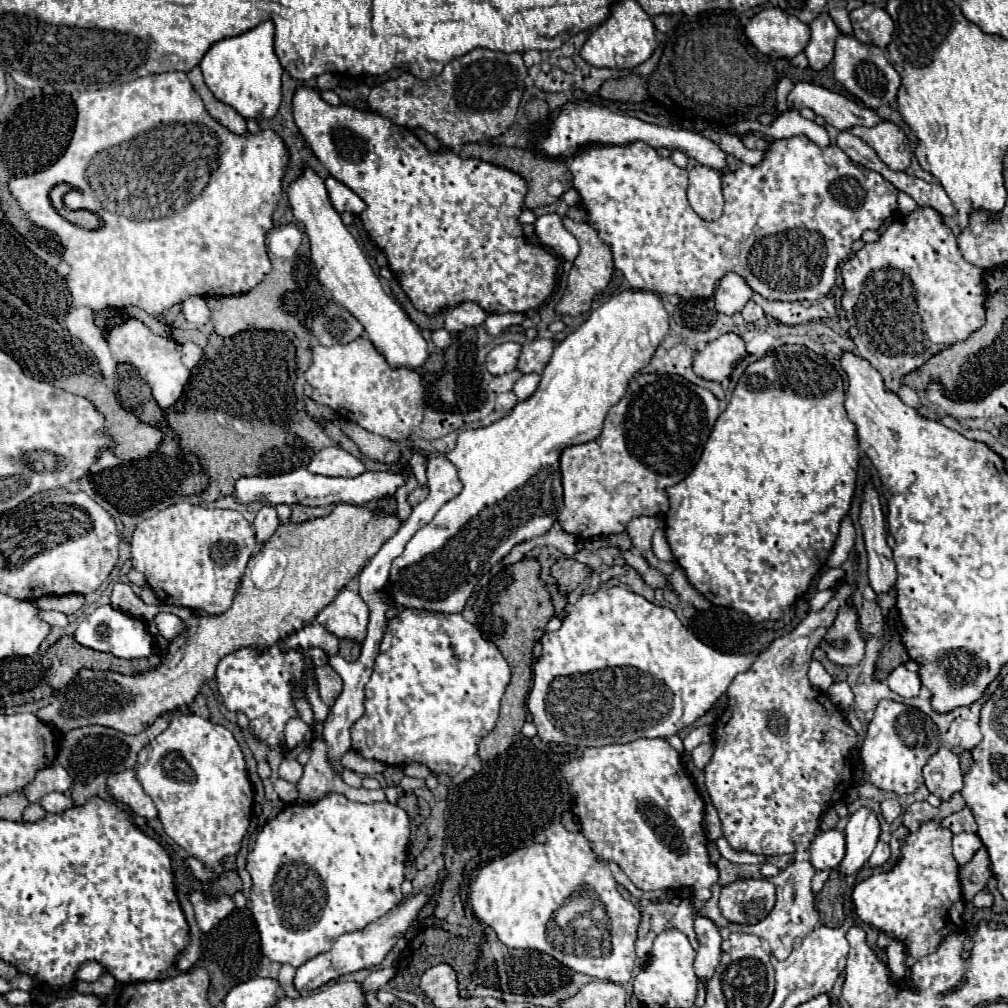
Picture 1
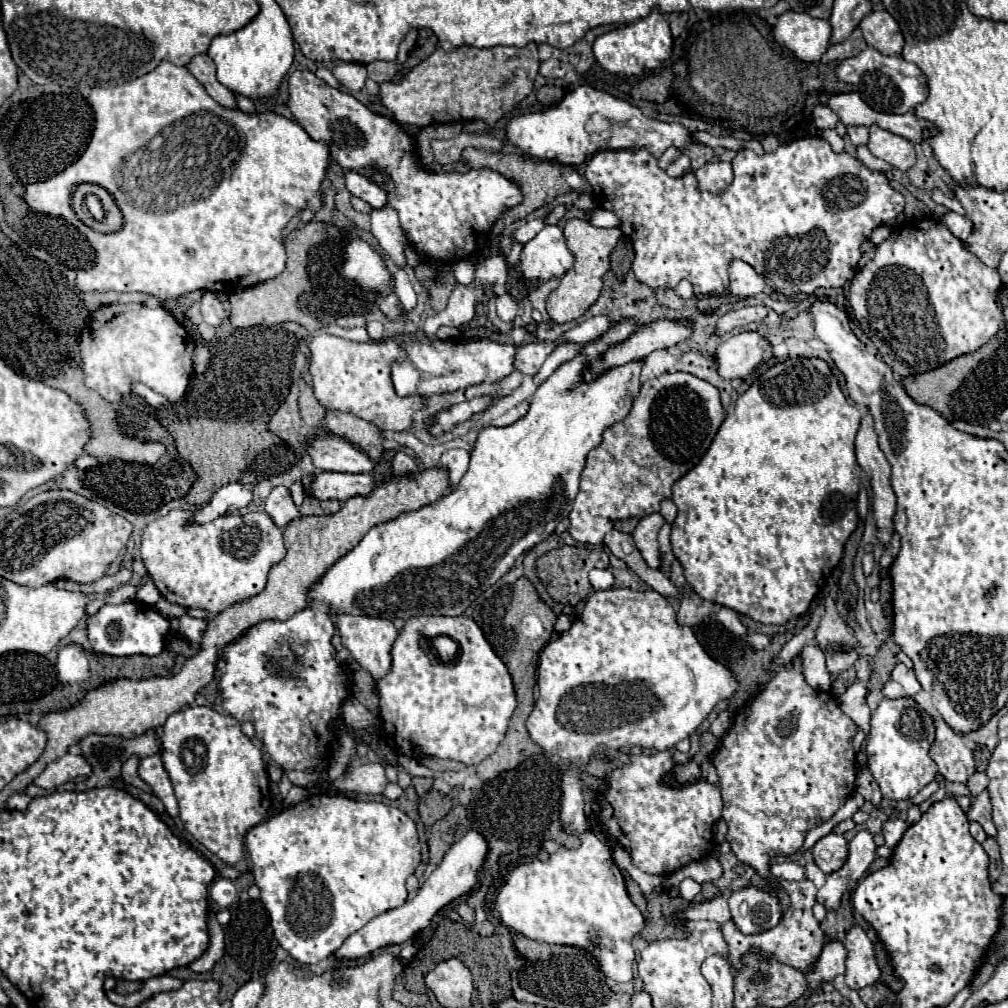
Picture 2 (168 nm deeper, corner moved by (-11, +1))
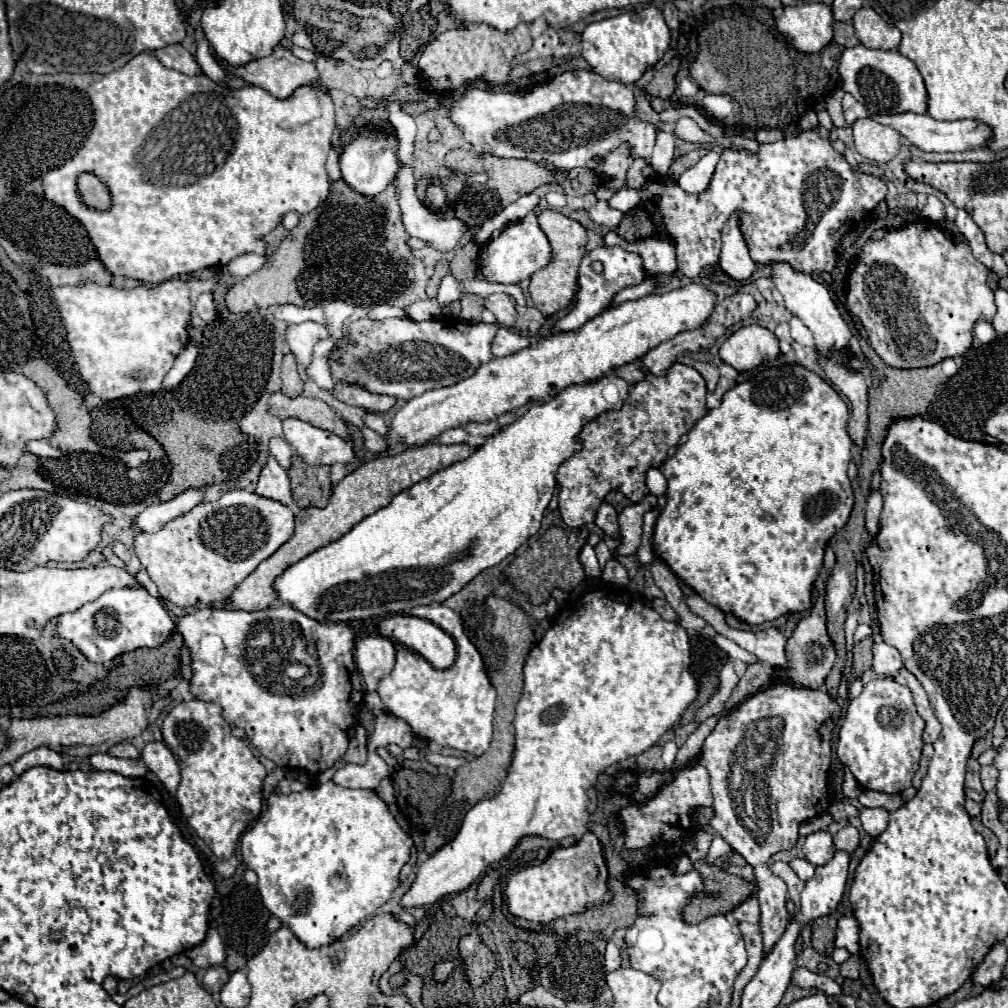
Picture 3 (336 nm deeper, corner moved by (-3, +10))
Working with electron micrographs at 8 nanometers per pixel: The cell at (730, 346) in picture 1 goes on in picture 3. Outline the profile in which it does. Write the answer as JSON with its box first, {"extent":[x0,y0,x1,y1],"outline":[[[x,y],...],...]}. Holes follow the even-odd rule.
{"extent":[720,324,780,372],"outline":[[[752,324],[736,330],[720,348],[720,358],[738,372],[748,372],[780,356],[778,338],[764,326]]]}

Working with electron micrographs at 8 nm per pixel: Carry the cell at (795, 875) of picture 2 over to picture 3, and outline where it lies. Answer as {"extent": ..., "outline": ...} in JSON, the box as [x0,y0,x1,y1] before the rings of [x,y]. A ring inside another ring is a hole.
{"extent":[790,858,814,880],"outline":[[[796,858],[796,860],[792,860],[790,862],[790,866],[792,866],[792,870],[800,876],[800,880],[810,880],[812,876],[814,876],[814,866],[808,862],[808,860],[800,860],[800,858]]]}

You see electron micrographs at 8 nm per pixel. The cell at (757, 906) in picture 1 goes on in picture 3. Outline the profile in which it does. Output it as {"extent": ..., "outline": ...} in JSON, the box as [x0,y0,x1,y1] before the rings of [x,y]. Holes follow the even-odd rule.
{"extent":[732,896,760,924],"outline":[[[752,896],[748,900],[744,900],[740,906],[736,906],[732,910],[732,916],[738,920],[738,922],[750,922],[750,924],[758,924],[760,920],[760,906],[758,906],[758,900]]]}

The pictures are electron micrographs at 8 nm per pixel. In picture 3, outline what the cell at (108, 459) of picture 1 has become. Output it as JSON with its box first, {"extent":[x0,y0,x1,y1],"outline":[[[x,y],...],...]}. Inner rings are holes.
{"extent":[24,440,60,456],"outline":[[[28,440],[26,444],[24,444],[24,448],[28,450],[28,452],[32,452],[32,454],[36,454],[36,456],[58,456],[60,452],[58,450],[54,450],[46,440]]]}

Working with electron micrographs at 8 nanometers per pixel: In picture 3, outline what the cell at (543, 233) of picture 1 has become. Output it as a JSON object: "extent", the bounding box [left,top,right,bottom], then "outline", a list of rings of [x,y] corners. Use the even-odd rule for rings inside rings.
{"extent":[478,212,550,284],"outline":[[[530,212],[524,220],[508,226],[502,230],[502,234],[488,244],[480,248],[478,256],[478,268],[480,274],[488,282],[502,282],[502,284],[520,284],[520,280],[526,280],[532,276],[532,272],[544,268],[548,264],[550,256],[550,244],[544,232],[540,232],[540,226],[536,224],[536,214]]]}

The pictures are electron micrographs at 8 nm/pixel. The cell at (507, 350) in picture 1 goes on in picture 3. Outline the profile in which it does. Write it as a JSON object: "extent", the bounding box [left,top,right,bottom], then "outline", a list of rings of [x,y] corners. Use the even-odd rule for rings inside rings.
{"extent":[328,318,498,400],"outline":[[[386,318],[386,320],[356,320],[348,326],[348,332],[344,338],[348,340],[346,352],[340,360],[328,360],[332,380],[344,382],[344,384],[358,384],[366,388],[372,394],[388,394],[398,400],[410,400],[414,396],[424,394],[432,388],[452,386],[460,380],[472,376],[480,364],[486,364],[492,358],[490,344],[498,332],[498,326],[492,324],[466,324],[466,322],[454,322],[446,318],[432,318],[424,322],[414,322],[410,318]]]}

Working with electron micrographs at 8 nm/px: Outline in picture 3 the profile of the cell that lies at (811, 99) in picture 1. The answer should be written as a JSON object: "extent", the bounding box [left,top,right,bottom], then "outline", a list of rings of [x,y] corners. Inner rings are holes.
{"extent":[876,112,992,152],"outline":[[[906,112],[906,114],[876,116],[876,122],[884,124],[884,126],[892,126],[904,138],[908,138],[912,146],[920,148],[922,152],[960,152],[960,150],[972,150],[972,148],[982,148],[992,138],[992,128],[982,124],[982,122],[978,122],[978,120],[940,122],[940,120],[934,120],[928,114],[920,116],[920,114],[914,114],[914,112]]]}

